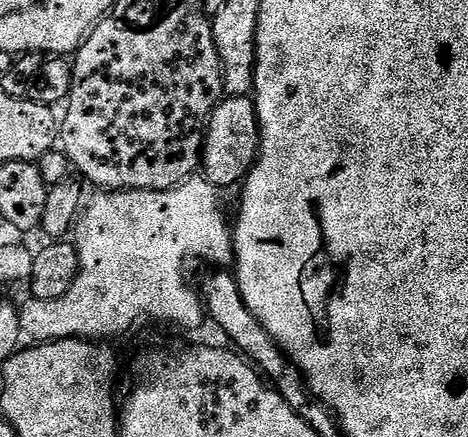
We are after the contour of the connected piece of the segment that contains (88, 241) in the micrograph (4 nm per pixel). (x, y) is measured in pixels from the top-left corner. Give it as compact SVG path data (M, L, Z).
M197 175L182 182L177 189L163 189L162 191L154 191L153 189L117 189L115 191L104 191L96 197L83 210L82 216L78 221L78 233L80 229L80 241L78 240L78 248L80 251L80 270L74 279L74 283L70 287L70 291L66 291L66 295L62 295L62 299L57 301L38 301L28 299L23 306L19 306L20 328L25 338L33 337L31 340L36 343L45 341L65 341L66 339L74 339L79 337L86 341L99 342L101 339L112 339L108 337L120 337L135 321L140 321L143 317L153 317L156 321L169 321L172 325L177 325L180 329L200 329L206 325L206 310L201 294L196 293L188 286L188 277L184 274L184 264L191 257L197 257L200 261L210 261L214 267L228 267L234 261L234 229L230 224L230 217L224 214L224 205L220 202L221 190L208 180L207 176Z

